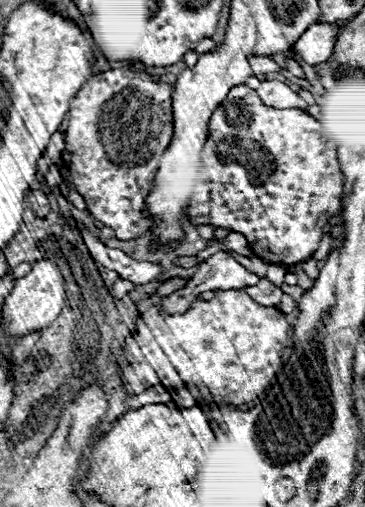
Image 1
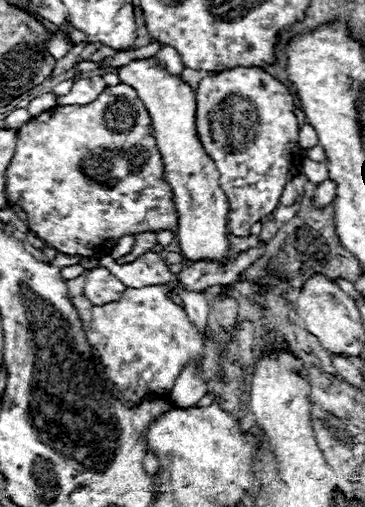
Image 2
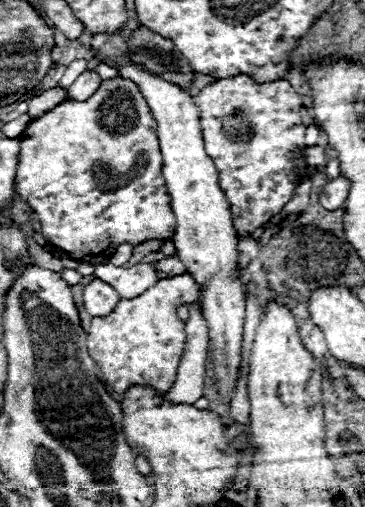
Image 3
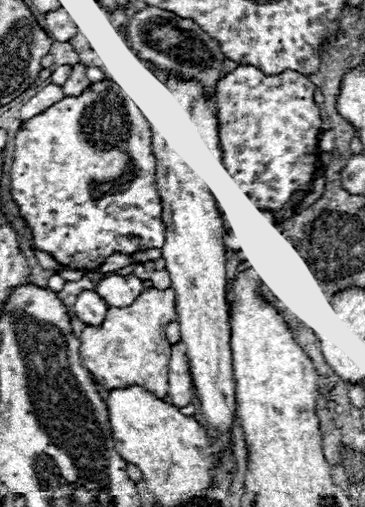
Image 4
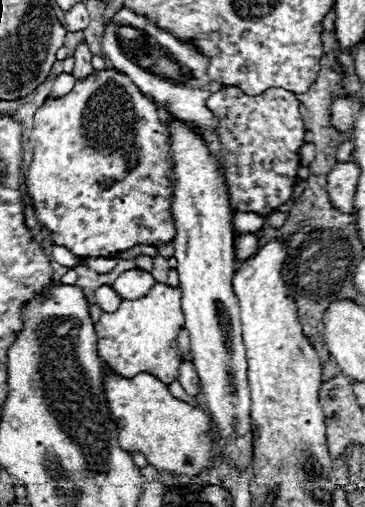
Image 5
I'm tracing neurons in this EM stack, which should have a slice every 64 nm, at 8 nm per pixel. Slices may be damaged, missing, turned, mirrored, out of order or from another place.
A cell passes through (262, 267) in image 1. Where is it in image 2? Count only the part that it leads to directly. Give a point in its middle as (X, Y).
(145, 242)

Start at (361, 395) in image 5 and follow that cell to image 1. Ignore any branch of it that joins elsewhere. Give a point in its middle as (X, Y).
(23, 347)

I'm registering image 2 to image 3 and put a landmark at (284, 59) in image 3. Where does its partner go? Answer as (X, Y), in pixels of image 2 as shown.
(281, 59)

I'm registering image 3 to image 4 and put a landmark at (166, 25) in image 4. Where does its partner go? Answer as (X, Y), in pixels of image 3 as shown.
(150, 38)

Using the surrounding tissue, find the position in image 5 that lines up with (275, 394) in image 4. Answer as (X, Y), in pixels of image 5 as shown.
(278, 385)

